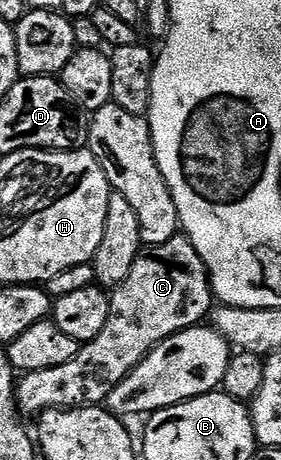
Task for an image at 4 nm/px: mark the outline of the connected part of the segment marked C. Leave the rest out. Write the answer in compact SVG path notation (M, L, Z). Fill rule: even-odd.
M174 235L165 245L156 247L144 246L139 252L137 261L133 261L133 269L129 269L129 277L120 287L110 292L111 308L109 321L105 321L105 329L93 337L93 341L82 344L79 352L65 365L57 365L53 369L28 371L18 380L17 402L20 412L24 416L38 417L44 411L53 411L64 407L85 407L88 405L106 404L109 393L125 381L125 377L140 361L157 345L161 345L178 331L202 324L208 318L213 307L213 292L211 289L211 276L207 273L205 261L193 249L193 245L186 235Z

